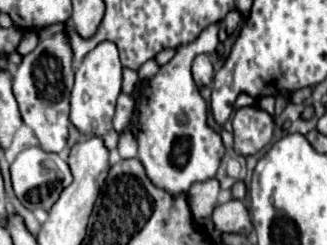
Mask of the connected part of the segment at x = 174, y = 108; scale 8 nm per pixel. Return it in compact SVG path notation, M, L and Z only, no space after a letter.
M210 24L194 42L178 46L174 58L158 68L156 76L144 84L136 100L138 160L150 182L172 194L172 198L186 194L194 182L214 178L224 154L220 134L206 124L206 102L190 74L192 60L200 52L214 52L218 46L218 28L220 24Z

